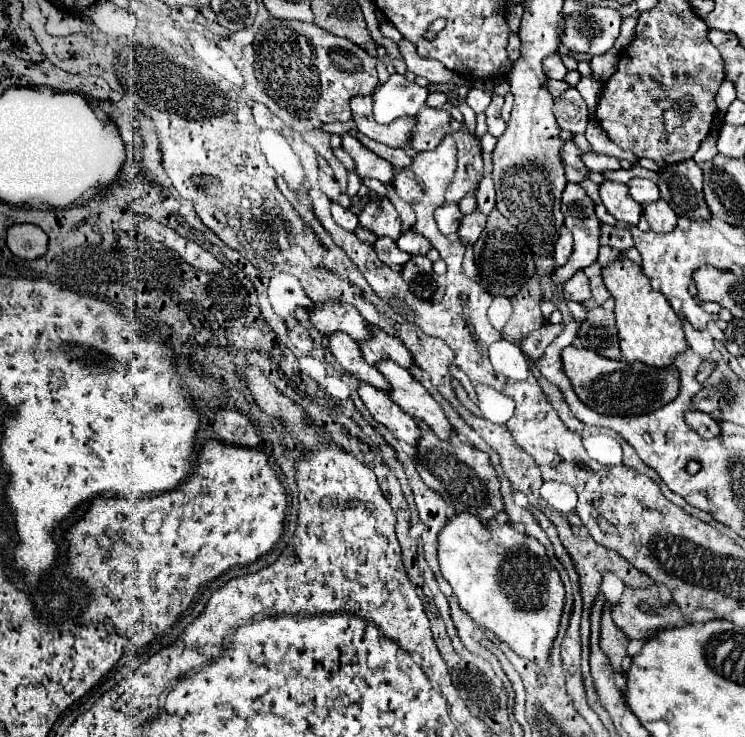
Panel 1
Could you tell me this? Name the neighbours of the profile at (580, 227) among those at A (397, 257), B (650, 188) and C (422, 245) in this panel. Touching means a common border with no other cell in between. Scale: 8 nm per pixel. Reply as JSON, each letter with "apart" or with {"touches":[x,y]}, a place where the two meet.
{"A":"apart","B":"apart","C":"apart"}

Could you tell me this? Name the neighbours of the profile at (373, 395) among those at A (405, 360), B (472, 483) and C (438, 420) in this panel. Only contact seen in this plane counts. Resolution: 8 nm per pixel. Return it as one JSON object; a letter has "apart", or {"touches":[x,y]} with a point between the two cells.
{"A":"apart","B":{"touches":[420,434]},"C":{"touches":[401,408]}}

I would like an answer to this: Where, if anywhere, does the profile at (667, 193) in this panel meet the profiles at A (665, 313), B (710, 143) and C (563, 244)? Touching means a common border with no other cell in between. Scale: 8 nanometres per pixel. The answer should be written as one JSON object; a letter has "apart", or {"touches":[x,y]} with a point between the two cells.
{"A":"apart","B":{"touches":[696,162]},"C":"apart"}

